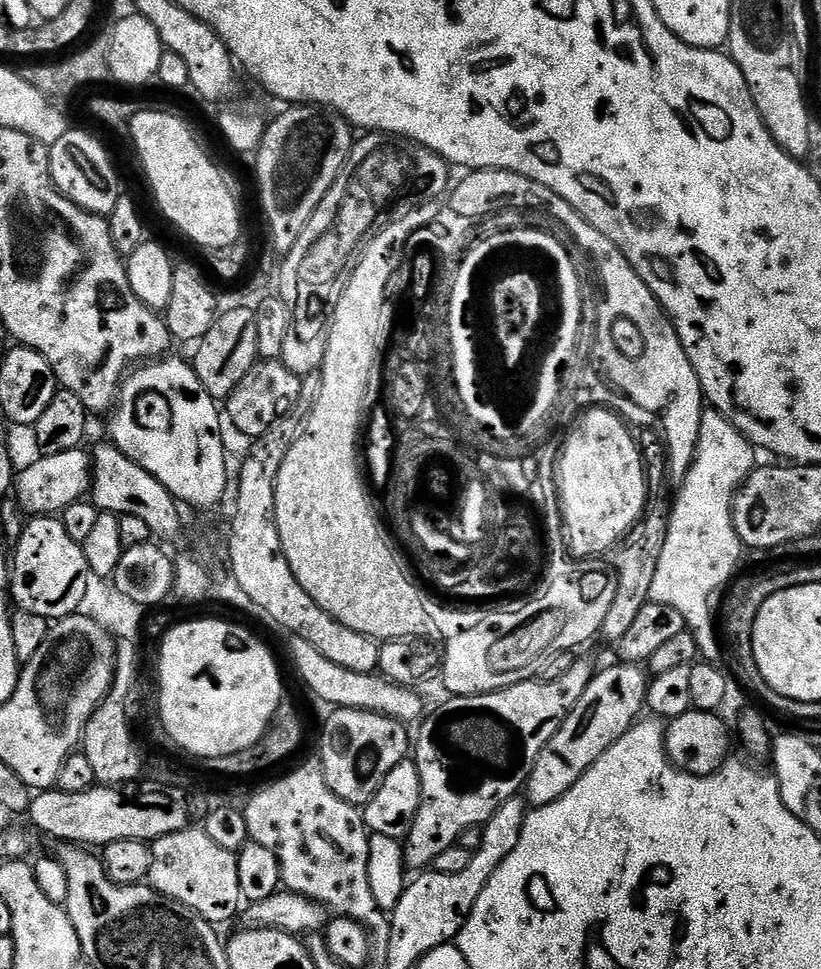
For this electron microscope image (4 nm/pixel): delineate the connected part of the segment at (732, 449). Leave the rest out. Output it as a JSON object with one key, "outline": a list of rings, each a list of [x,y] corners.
{"outline":[[[706,410],[702,414],[702,424],[698,426],[698,444],[692,465],[684,481],[675,489],[670,504],[666,538],[662,554],[658,554],[658,570],[654,570],[654,582],[650,585],[650,601],[662,606],[674,606],[674,610],[682,614],[684,627],[691,632],[694,642],[698,642],[699,659],[704,662],[719,661],[722,640],[718,635],[718,616],[716,620],[716,612],[712,609],[712,595],[728,583],[729,587],[737,575],[735,572],[740,568],[742,545],[732,527],[732,500],[757,467],[756,455],[757,449],[721,412]]]}

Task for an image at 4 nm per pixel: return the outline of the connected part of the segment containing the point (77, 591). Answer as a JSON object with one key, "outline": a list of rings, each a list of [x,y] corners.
{"outline":[[[37,516],[24,526],[22,538],[10,556],[10,600],[21,612],[42,614],[49,622],[79,613],[89,578],[84,545],[66,534],[62,522],[51,516]]]}

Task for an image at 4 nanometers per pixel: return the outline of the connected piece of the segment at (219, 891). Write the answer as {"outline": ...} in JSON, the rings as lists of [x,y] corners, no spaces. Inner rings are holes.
{"outline":[[[189,826],[181,832],[166,834],[151,841],[150,847],[152,861],[146,880],[154,891],[194,910],[213,926],[221,926],[235,916],[237,919],[242,908],[237,853],[222,850],[222,846],[212,841],[210,834],[206,834],[200,826]]]}

